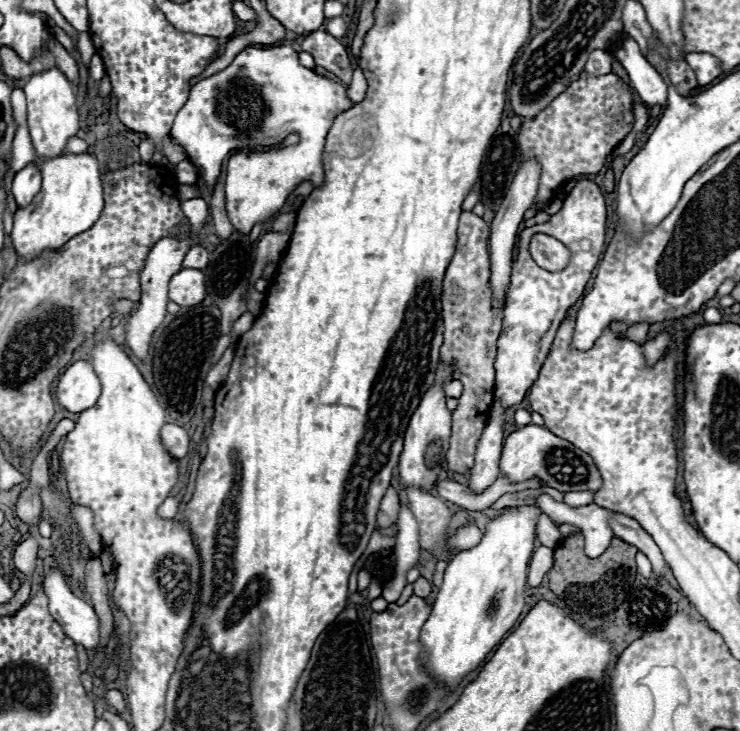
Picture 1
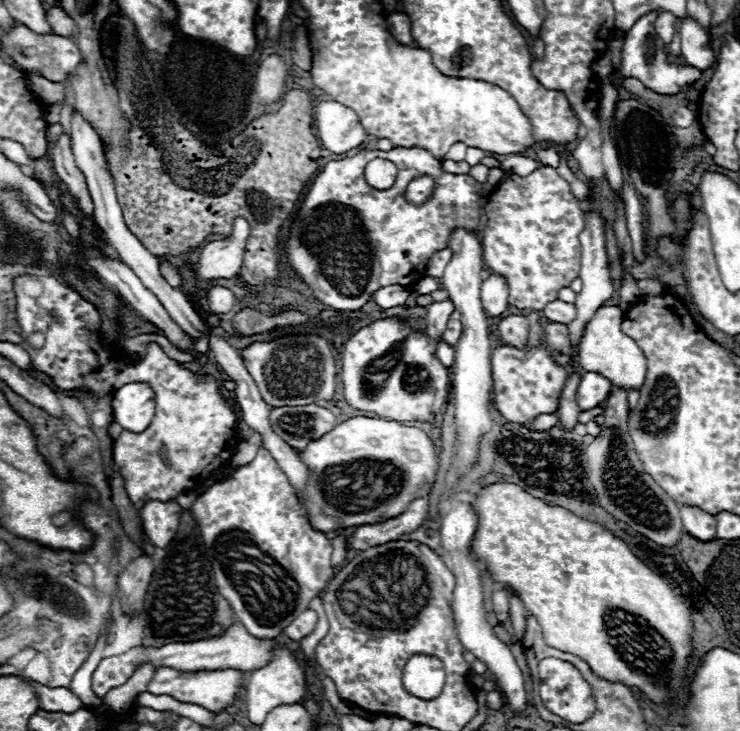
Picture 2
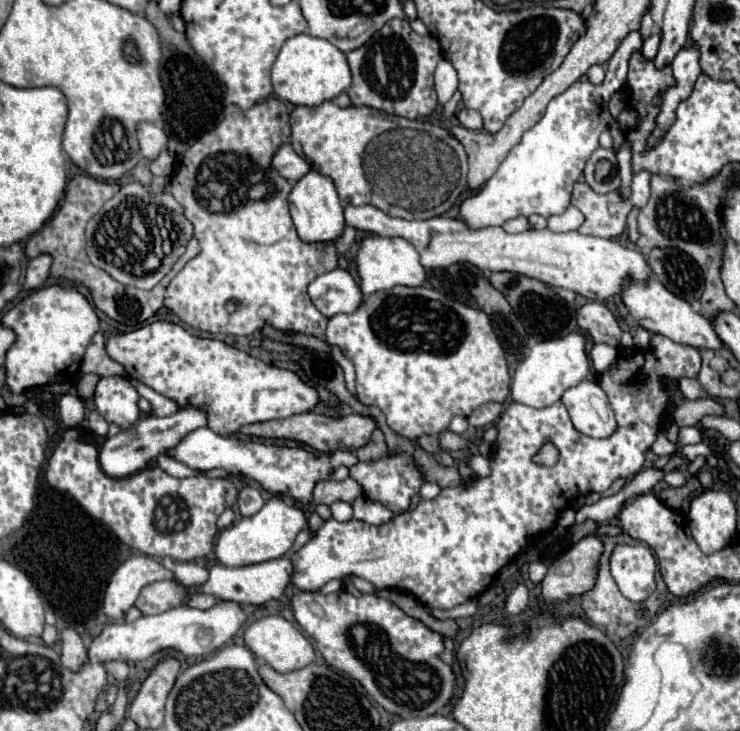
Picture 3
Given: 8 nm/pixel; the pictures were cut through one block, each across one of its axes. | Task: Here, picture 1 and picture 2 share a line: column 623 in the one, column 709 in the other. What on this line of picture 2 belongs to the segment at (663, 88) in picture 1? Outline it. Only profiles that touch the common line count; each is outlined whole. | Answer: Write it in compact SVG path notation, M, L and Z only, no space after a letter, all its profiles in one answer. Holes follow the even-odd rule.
M690 16L682 18L680 40L682 40L682 46L680 46L682 58L686 64L690 64L698 70L706 70L714 62L710 34L694 18L690 18Z

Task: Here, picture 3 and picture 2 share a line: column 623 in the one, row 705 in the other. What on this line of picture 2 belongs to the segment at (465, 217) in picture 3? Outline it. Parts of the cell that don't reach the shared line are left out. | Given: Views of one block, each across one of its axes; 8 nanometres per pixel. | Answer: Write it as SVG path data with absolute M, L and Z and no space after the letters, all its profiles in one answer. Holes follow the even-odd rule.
M32 682L32 684L38 690L42 710L46 710L46 712L70 714L70 712L76 712L78 708L84 708L84 702L74 692L70 692L68 688L48 688L48 686L42 686L38 682Z

